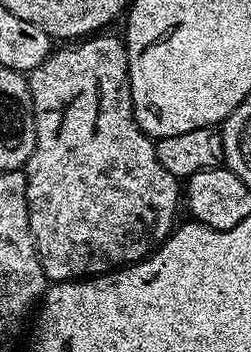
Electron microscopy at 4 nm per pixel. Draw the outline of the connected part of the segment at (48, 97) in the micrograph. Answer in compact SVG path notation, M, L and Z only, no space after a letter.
M92 35L87 39L68 43L65 49L57 48L41 63L39 69L27 74L28 90L32 100L34 111L34 123L36 124L36 142L34 151L30 155L26 166L28 186L28 218L30 219L30 231L36 244L36 250L42 263L42 271L49 282L79 281L85 277L98 277L102 273L110 273L113 269L143 261L149 253L153 252L174 228L172 220L176 217L176 204L182 201L182 185L162 163L158 163L156 154L156 141L143 133L138 127L136 116L132 110L132 92L128 86L128 51L123 40L116 37L100 37L104 35Z

